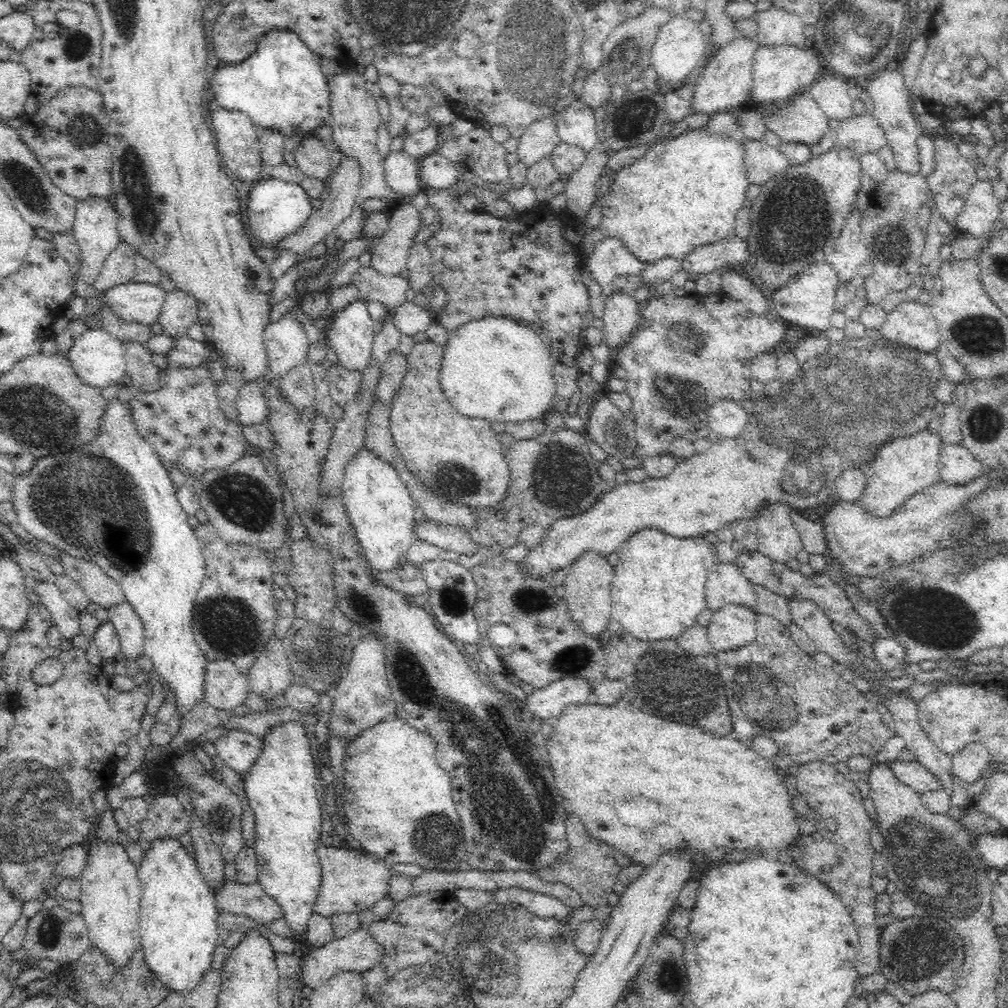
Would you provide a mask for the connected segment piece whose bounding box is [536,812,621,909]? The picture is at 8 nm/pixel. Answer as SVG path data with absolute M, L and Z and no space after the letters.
M567 812L565 825L570 852L559 859L560 864L552 864L552 868L540 868L540 870L536 870L536 874L540 879L548 882L560 881L566 886L570 886L571 889L580 893L584 904L592 906L594 909L604 906L607 904L608 895L614 892L612 888L618 882L618 874L621 871L621 867L616 864L611 854L614 848L592 837L576 814Z

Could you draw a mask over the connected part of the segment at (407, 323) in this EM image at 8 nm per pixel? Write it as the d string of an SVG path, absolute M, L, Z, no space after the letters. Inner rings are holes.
M404 301L392 310L393 321L401 334L413 336L417 332L425 332L434 321L428 309L415 304L413 301Z

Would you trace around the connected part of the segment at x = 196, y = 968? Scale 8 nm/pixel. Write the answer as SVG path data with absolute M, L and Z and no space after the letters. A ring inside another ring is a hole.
M162 837L153 840L151 844L144 853L141 867L137 868L141 880L140 945L143 947L146 965L168 987L168 992L184 994L184 991L191 991L206 976L206 972L212 970L213 953L218 944L219 910L211 888L196 865L194 855L190 855L186 846L180 844L179 838Z

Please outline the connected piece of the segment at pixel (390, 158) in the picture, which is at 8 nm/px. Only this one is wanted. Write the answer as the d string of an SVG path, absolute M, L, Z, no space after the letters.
M390 151L383 159L383 174L387 185L399 193L401 199L409 200L422 191L419 179L419 158L400 151Z

